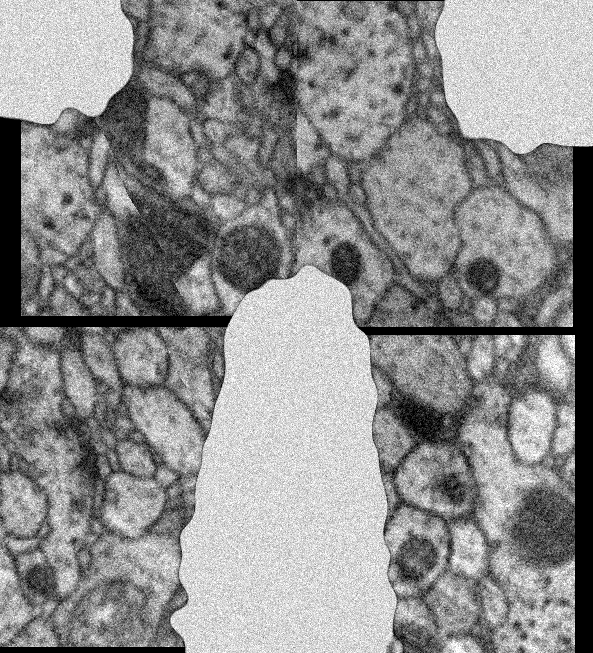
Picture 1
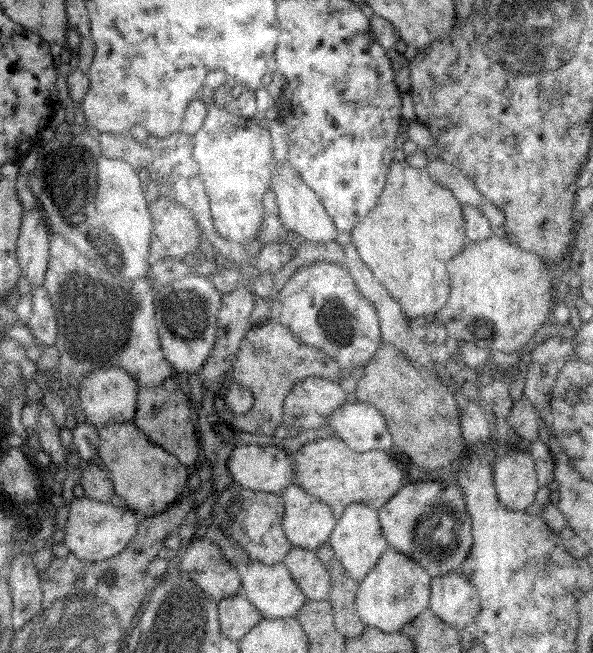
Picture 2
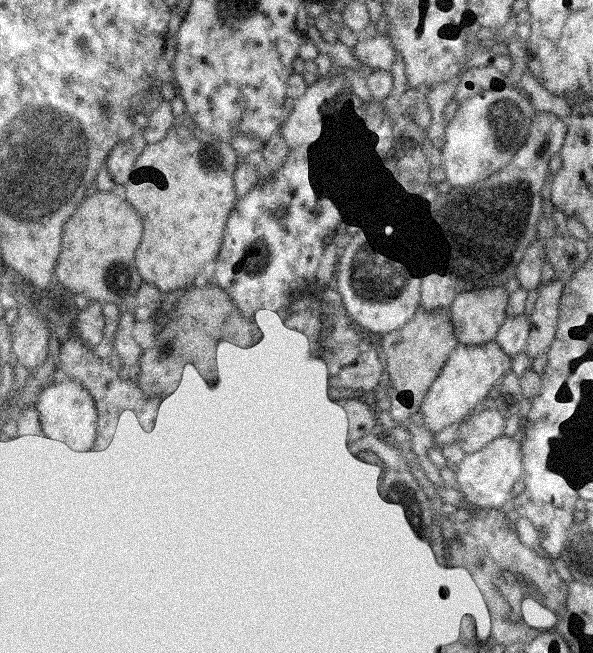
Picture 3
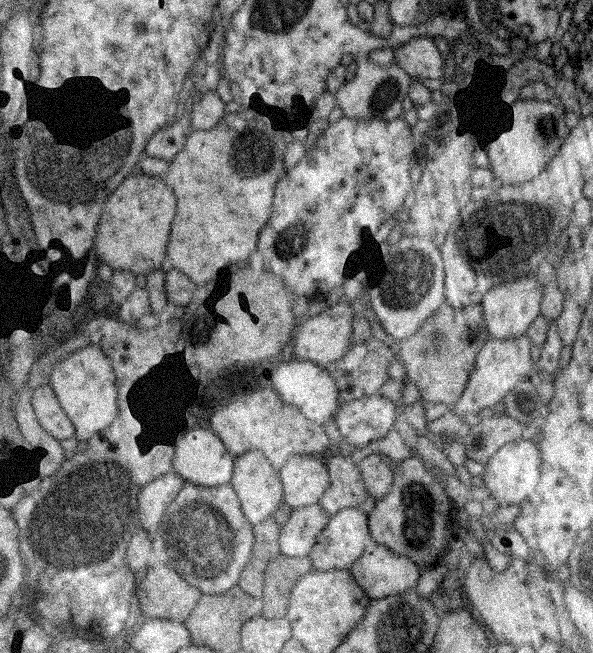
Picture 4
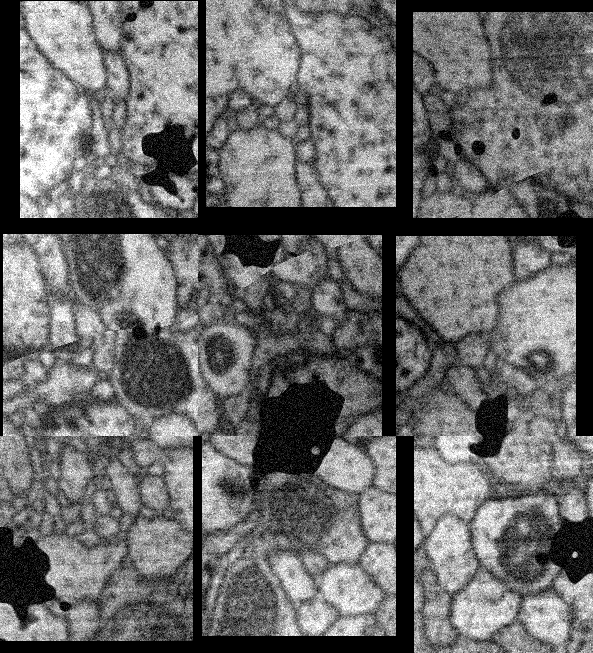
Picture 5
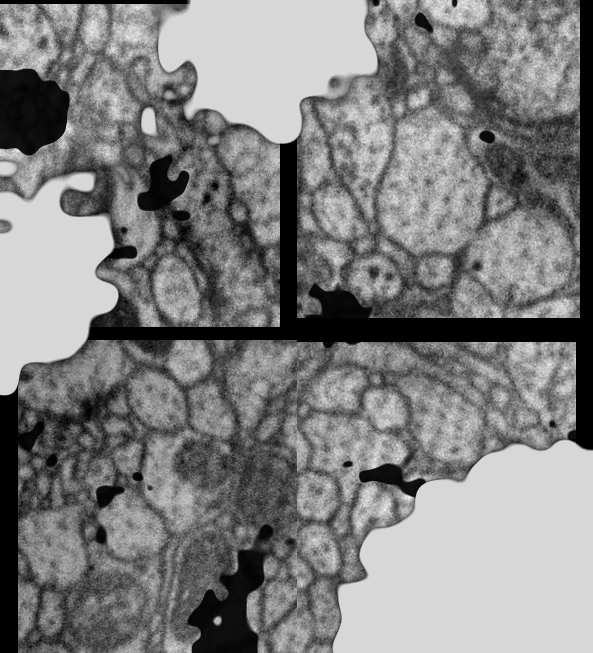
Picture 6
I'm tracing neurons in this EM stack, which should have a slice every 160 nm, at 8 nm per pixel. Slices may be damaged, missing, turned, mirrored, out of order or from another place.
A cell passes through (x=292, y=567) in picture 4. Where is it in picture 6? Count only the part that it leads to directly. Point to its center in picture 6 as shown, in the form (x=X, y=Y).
(x=331, y=617)

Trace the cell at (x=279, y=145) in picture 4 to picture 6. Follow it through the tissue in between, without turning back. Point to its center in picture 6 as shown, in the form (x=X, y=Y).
(x=432, y=198)

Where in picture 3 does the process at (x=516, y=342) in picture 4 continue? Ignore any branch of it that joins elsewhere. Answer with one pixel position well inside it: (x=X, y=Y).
(x=461, y=385)

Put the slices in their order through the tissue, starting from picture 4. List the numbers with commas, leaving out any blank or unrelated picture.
4, 3, 1, 2, 5, 6

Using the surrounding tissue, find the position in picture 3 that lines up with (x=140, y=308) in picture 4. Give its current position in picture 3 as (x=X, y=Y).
(x=117, y=324)

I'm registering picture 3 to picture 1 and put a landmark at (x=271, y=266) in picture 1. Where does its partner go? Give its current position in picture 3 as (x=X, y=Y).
(x=361, y=279)

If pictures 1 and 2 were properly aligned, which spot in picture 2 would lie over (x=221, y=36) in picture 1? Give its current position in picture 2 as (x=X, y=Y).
(x=165, y=89)

